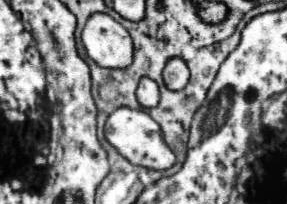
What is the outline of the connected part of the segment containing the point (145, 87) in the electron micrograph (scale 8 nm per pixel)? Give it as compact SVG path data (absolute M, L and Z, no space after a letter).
M144 77L144 79L140 81L136 95L138 95L140 105L146 107L146 109L148 109L148 107L156 107L156 105L160 103L160 91L158 91L158 85L156 85L156 81L152 81L150 77Z

